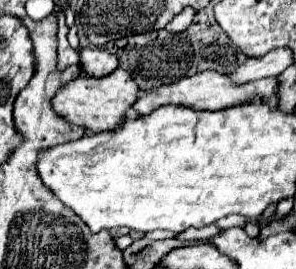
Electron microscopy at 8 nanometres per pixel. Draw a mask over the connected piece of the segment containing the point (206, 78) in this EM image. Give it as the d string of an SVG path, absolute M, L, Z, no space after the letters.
M201 71L193 77L179 79L171 85L159 85L159 87L153 87L149 91L143 91L139 95L139 99L133 103L133 109L139 115L149 115L163 105L181 105L181 107L193 107L193 109L205 109L205 111L221 111L221 109L227 109L227 107L233 107L233 105L241 105L249 99L253 99L253 101L261 99L261 101L267 101L271 105L277 105L275 89L277 89L277 79L275 77L259 79L259 81L253 81L253 83L247 83L247 85L233 85L227 75L221 75L217 71Z

